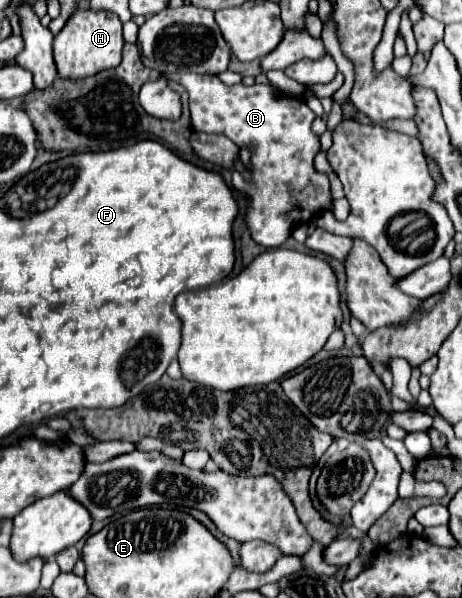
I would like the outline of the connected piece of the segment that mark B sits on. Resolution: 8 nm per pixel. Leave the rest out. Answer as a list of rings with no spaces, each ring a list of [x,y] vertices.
[[[165,75],[167,79],[173,79],[181,83],[187,93],[189,93],[189,109],[191,109],[191,125],[197,131],[205,133],[215,133],[215,135],[225,135],[229,137],[237,147],[253,145],[253,155],[251,155],[251,169],[249,175],[251,179],[245,181],[241,173],[233,173],[233,187],[239,191],[245,191],[251,197],[249,213],[247,213],[247,227],[251,231],[251,237],[265,245],[265,247],[279,247],[283,245],[295,227],[307,223],[313,219],[313,215],[321,211],[331,209],[331,189],[329,189],[329,179],[325,173],[319,173],[313,165],[313,157],[317,155],[321,143],[319,135],[313,133],[311,125],[315,121],[315,113],[305,105],[303,99],[297,97],[275,97],[273,89],[269,85],[233,85],[227,87],[221,83],[215,75]]]

